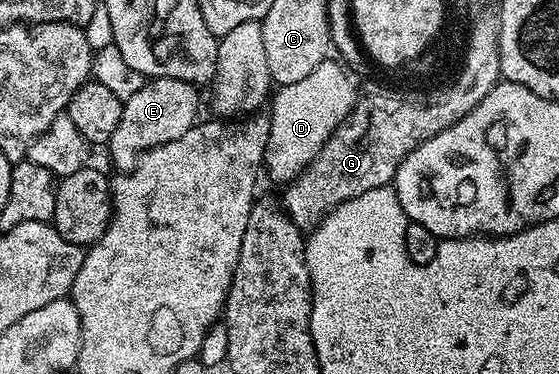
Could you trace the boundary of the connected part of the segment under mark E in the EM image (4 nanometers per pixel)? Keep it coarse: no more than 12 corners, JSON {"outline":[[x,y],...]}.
{"outline":[[147,80],[123,101],[108,142],[116,164],[142,154],[199,120],[185,81]]}

